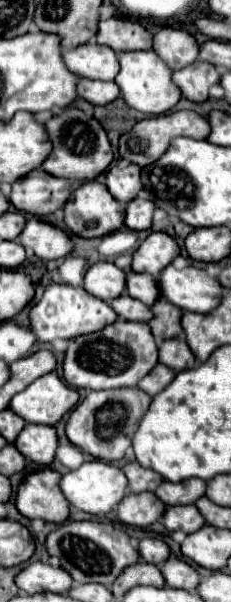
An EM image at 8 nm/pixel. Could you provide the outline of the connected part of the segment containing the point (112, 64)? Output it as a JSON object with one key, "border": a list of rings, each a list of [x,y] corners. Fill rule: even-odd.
{"border":[[[95,41],[77,45],[75,49],[69,49],[69,51],[63,51],[61,57],[63,57],[63,63],[67,65],[67,69],[71,73],[75,73],[77,77],[113,81],[119,71],[117,55],[113,53],[113,49],[99,45]]]}

